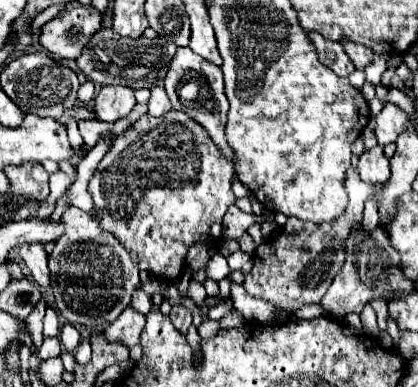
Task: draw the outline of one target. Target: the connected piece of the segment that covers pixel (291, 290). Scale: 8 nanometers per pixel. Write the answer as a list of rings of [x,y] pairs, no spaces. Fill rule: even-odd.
[[[356,168],[346,172],[344,180],[348,192],[348,206],[346,212],[340,214],[334,222],[314,224],[302,222],[298,218],[288,218],[288,222],[280,228],[282,232],[264,244],[258,246],[254,256],[254,268],[244,278],[244,289],[252,296],[270,302],[278,312],[282,310],[300,310],[308,304],[318,304],[320,298],[326,294],[328,286],[332,284],[334,276],[340,272],[346,260],[346,240],[356,230],[356,224],[362,220],[364,204],[374,194],[374,184],[360,180]]]

